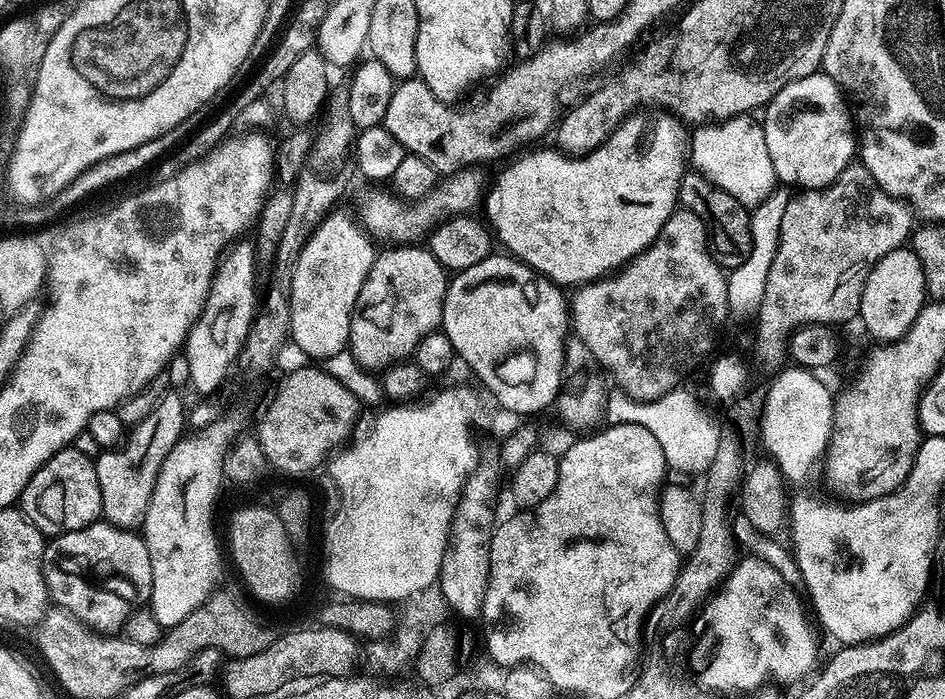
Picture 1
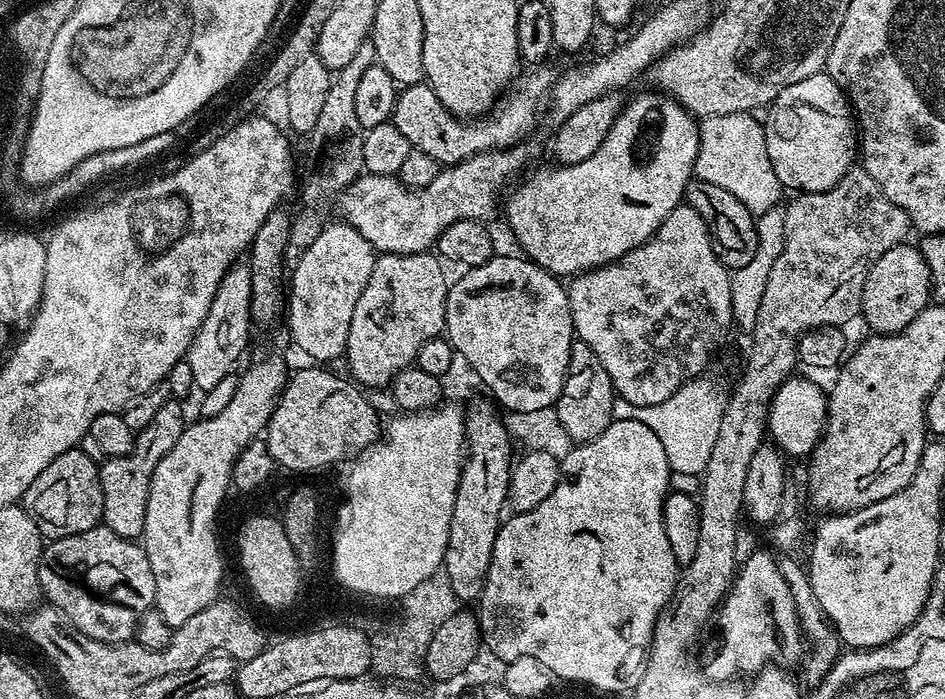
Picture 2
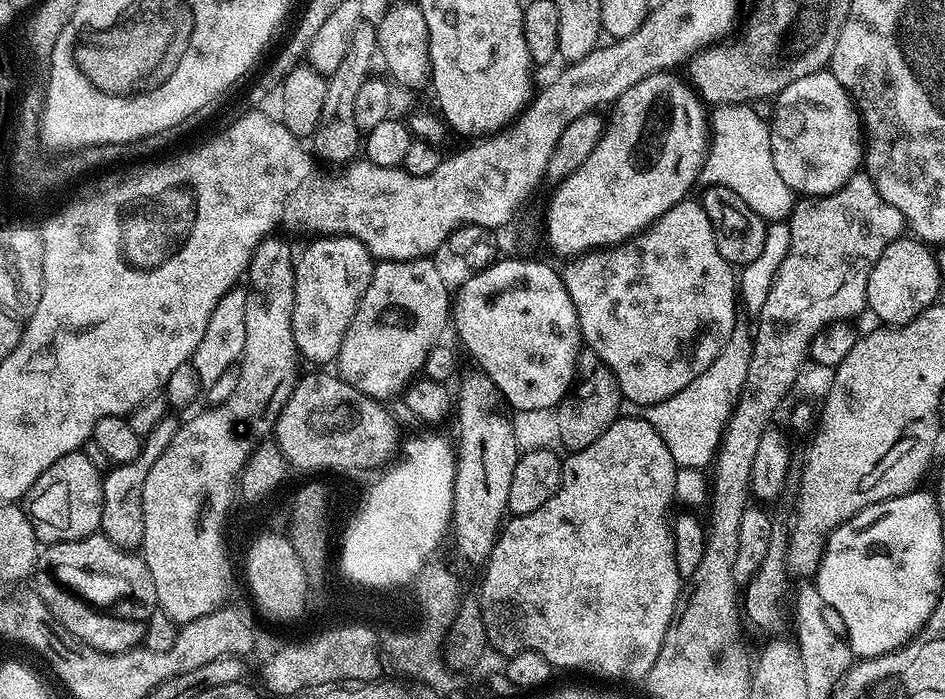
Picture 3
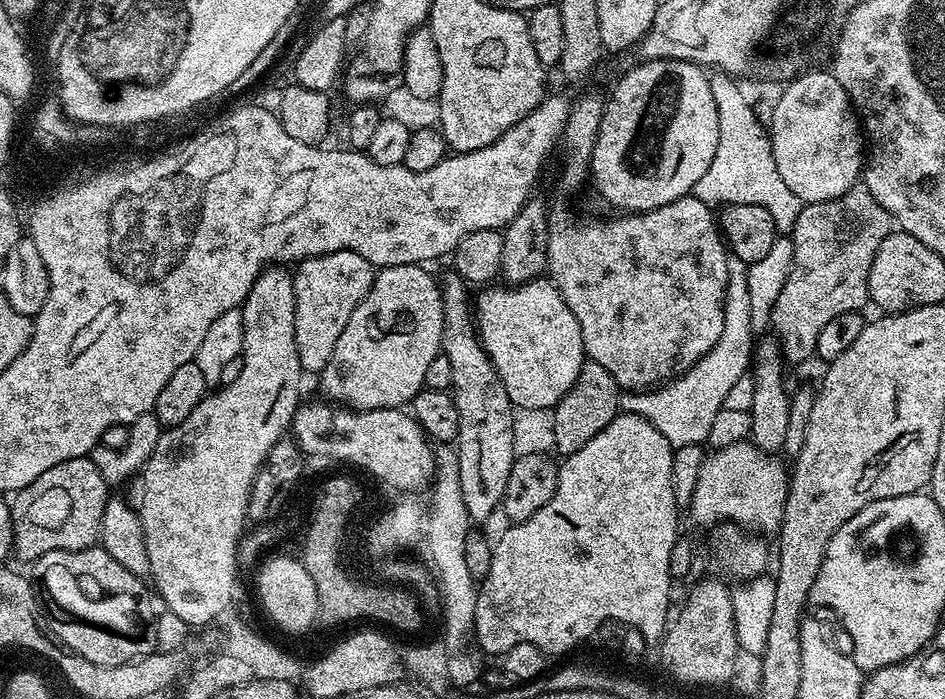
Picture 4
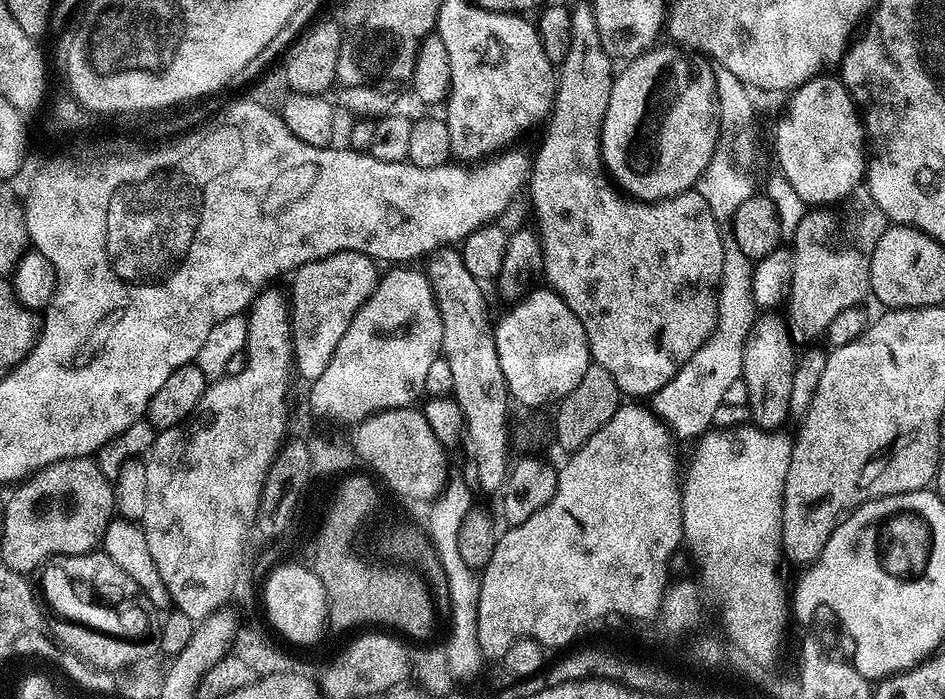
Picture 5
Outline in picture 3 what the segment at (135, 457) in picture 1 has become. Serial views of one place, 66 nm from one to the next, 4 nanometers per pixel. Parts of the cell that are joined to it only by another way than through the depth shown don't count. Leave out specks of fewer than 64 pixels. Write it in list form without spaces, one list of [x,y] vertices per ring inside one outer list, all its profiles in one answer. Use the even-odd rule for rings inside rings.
[[[172,414],[165,416],[164,420],[154,426],[154,430],[148,436],[143,437],[143,444],[140,453],[133,461],[128,464],[116,464],[111,467],[103,477],[104,485],[102,486],[102,518],[100,519],[99,531],[114,546],[125,550],[136,550],[144,543],[144,515],[142,514],[142,486],[146,482],[146,474],[154,462],[170,446],[178,427],[178,420],[172,417]]]

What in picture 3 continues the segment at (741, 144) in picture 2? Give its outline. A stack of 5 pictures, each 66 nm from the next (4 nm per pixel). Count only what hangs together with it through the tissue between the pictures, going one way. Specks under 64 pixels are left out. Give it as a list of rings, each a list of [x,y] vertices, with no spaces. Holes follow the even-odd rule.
[[[749,103],[717,105],[710,114],[709,150],[700,170],[699,183],[705,187],[714,185],[726,186],[734,191],[755,213],[767,220],[768,223],[787,221],[795,204],[795,195],[779,177],[774,167],[772,152],[771,127],[767,121],[759,118]]]

